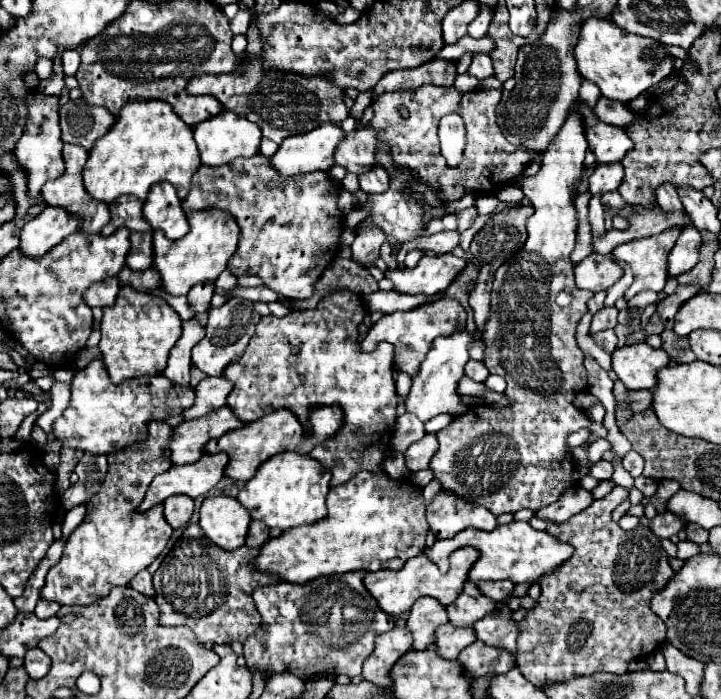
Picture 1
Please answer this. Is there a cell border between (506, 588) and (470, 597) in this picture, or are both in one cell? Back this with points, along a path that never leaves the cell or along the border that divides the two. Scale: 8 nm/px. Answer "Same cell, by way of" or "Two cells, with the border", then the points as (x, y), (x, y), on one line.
Two cells, with the border (477, 584), (478, 589), (480, 590), (480, 593), (482, 593), (482, 595), (485, 595), (486, 597), (489, 597), (491, 600), (500, 603)

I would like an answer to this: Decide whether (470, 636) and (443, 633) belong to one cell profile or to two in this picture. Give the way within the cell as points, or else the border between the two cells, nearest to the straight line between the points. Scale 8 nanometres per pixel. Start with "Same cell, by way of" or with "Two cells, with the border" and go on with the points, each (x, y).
Same cell, by way of (455, 639)

